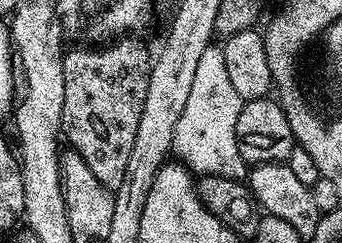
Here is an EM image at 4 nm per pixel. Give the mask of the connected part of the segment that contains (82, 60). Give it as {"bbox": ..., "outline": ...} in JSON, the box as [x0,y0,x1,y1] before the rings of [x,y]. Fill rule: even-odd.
{"bbox":[62,37,152,189],"outline":[[[119,37],[105,45],[78,45],[75,51],[67,50],[62,57],[64,65],[64,113],[62,114],[62,133],[65,142],[70,142],[69,146],[80,157],[84,157],[84,165],[92,169],[96,181],[100,181],[105,187],[111,189],[118,187],[120,181],[124,181],[124,172],[128,165],[128,157],[132,153],[132,144],[136,142],[136,129],[140,125],[140,113],[144,113],[144,97],[148,97],[148,81],[150,80],[150,65],[152,62],[152,51],[149,51],[138,37]]]}

